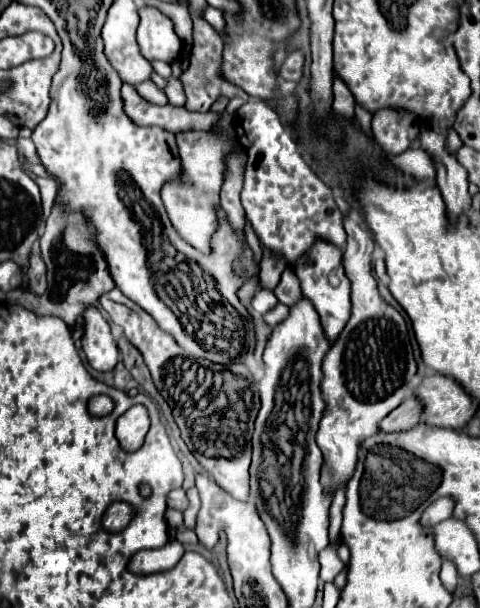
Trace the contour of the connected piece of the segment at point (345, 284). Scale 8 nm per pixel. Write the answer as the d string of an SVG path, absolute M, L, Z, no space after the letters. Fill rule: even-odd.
M315 240L315 244L305 252L305 256L301 256L295 264L293 264L293 272L297 274L299 282L301 282L301 290L303 290L303 296L311 300L311 304L315 306L319 318L321 318L321 326L323 326L323 332L329 340L329 346L335 344L337 336L341 334L341 330L345 328L347 320L349 320L349 314L351 314L351 300L349 300L349 292L351 292L351 284L349 284L349 278L345 276L345 270L343 270L343 250L341 248L335 248L333 242L327 242L327 240ZM335 270L341 284L337 288L333 288L329 282L327 282L327 274Z

